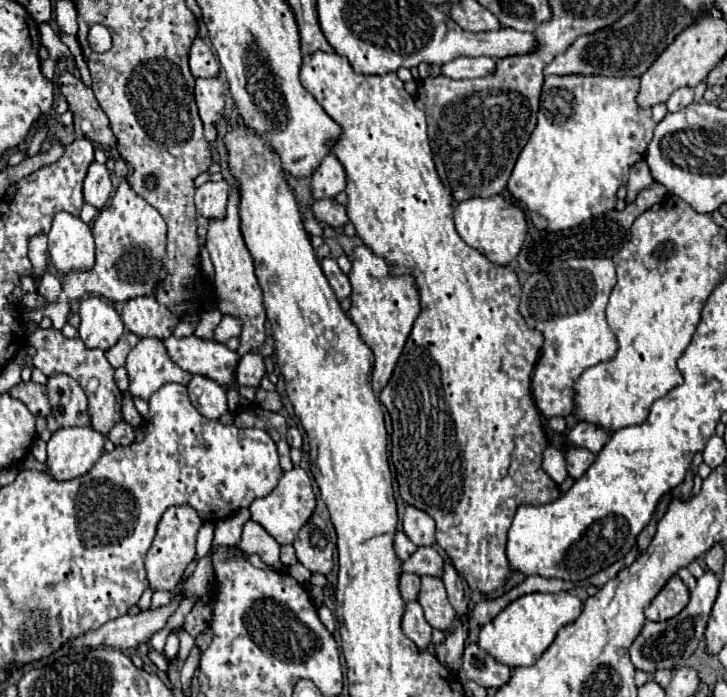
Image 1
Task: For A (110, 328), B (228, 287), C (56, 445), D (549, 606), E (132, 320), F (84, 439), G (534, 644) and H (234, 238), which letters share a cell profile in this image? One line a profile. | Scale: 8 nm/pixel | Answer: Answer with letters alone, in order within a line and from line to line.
A
B H
C F
D G
E

